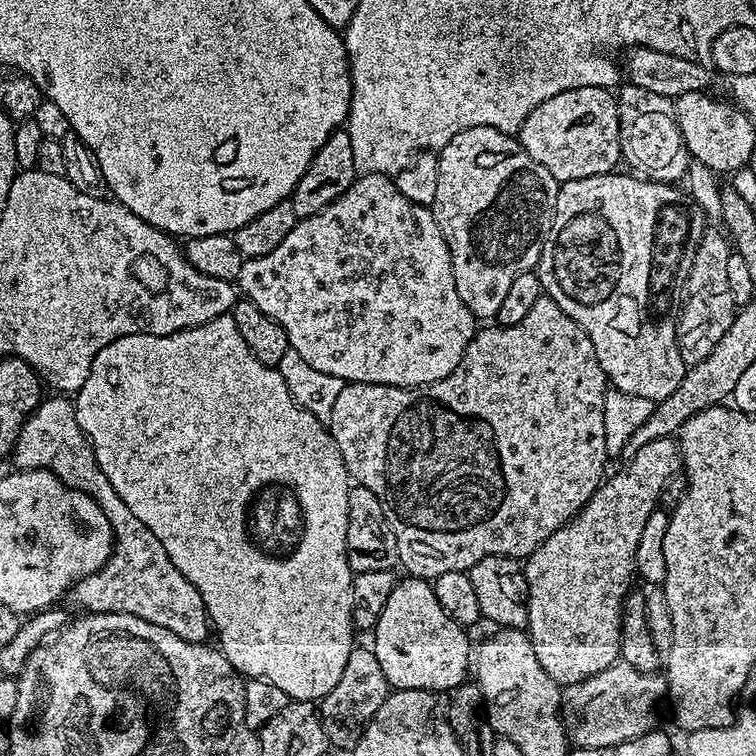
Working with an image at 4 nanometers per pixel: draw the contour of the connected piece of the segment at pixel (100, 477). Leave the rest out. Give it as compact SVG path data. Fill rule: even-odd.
M60 394L41 399L40 405L30 414L18 434L14 453L15 467L20 470L47 468L67 487L82 490L102 506L106 518L110 518L114 543L112 556L100 569L86 578L77 580L66 593L66 600L89 612L125 612L134 618L146 618L170 634L178 634L191 644L203 644L210 636L208 611L204 608L202 594L190 586L190 582L170 562L170 554L154 538L154 534L138 518L122 498L110 486L106 474L98 464L92 443L86 438L82 426L78 426L76 405Z

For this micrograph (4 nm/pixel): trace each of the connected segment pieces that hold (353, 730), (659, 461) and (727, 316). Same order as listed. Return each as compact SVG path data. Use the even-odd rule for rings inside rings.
M353 647L350 658L346 658L346 666L342 669L342 678L334 685L334 690L326 694L318 702L318 711L322 730L326 730L326 738L333 749L351 750L362 738L366 726L378 714L378 706L386 702L390 685L386 674L382 674L382 666L378 663L376 653L371 647Z
M663 436L654 442L646 442L646 446L639 448L633 456L627 457L624 463L628 464L622 465L613 476L611 473L597 488L594 495L584 503L584 507L568 523L563 524L558 530L554 530L554 534L550 534L550 538L546 538L546 542L542 542L542 546L538 546L532 551L522 564L524 577L528 583L528 622L526 625L528 641L534 646L534 654L538 654L538 662L542 662L542 670L546 670L546 674L550 674L553 682L561 686L582 682L620 660L620 634L624 614L624 599L630 594L630 589L633 587L631 584L632 580L634 581L636 570L638 538L642 538L642 529L646 527L646 518L650 518L650 514L657 511L667 480L681 471L680 445L673 437Z
M705 227L704 236L696 243L696 254L692 258L692 268L682 281L684 305L679 305L676 321L676 341L682 354L682 362L691 366L702 362L706 354L718 344L722 334L730 330L738 311L738 305L730 294L730 285L726 282L726 262L730 251L730 240L723 231L715 232L715 227Z

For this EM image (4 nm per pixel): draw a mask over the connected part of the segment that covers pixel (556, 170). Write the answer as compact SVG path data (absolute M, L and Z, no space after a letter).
M582 86L554 94L554 98L546 98L542 106L534 106L534 110L526 114L518 129L518 139L526 154L546 166L557 182L617 171L622 157L616 96L598 86Z

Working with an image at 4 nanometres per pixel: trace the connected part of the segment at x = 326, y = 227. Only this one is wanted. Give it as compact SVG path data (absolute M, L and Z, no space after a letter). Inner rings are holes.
M380 172L357 175L356 181L337 200L330 202L330 206L318 210L318 214L313 216L297 219L294 230L290 230L290 234L286 234L286 238L278 242L277 248L270 250L270 254L245 260L240 271L238 288L250 302L254 302L254 306L258 306L258 310L262 310L262 314L270 314L270 318L274 318L274 322L278 322L282 330L286 330L291 351L302 354L302 358L306 358L306 362L310 362L314 370L322 370L322 374L334 374L334 378L345 382L389 384L399 388L420 388L423 384L433 384L449 376L454 366L462 362L466 346L470 346L478 331L476 317L462 302L462 298L458 298L450 250L446 246L446 238L442 238L442 230L438 230L438 222L431 207L410 202L410 198L406 198L406 194L398 190L395 179L383 176Z

